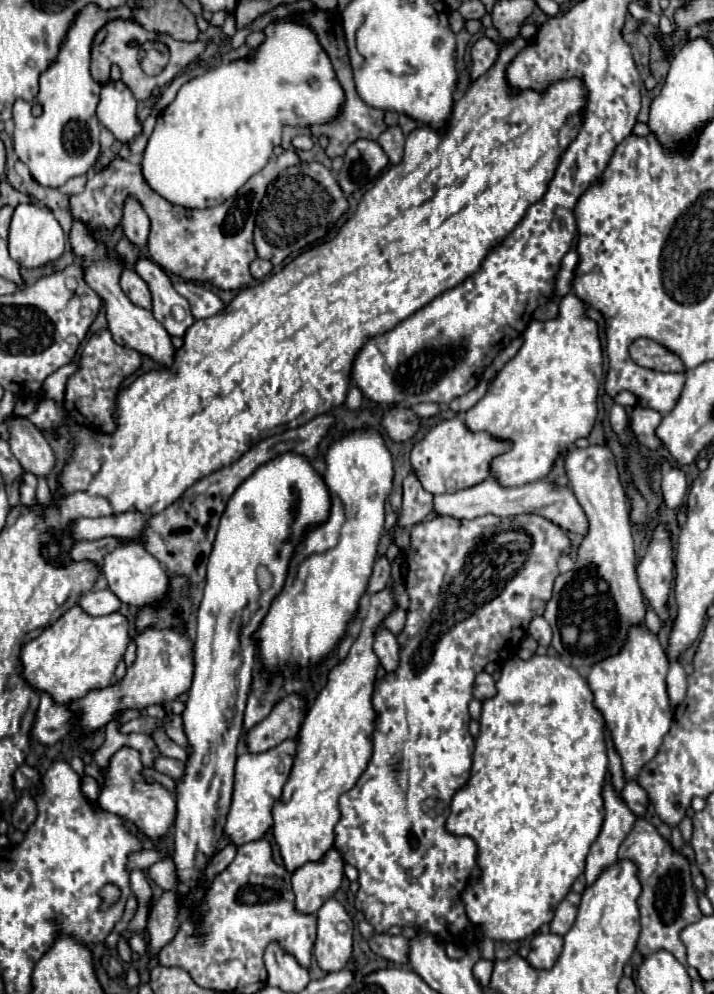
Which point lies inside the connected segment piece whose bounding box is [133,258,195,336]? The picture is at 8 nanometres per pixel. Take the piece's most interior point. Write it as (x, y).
(164, 295)

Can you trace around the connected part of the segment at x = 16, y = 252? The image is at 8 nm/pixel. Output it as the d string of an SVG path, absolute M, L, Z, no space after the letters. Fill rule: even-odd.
M19 204L11 218L9 228L9 254L23 268L39 268L49 262L55 262L65 250L65 234L55 220L53 212L35 204Z

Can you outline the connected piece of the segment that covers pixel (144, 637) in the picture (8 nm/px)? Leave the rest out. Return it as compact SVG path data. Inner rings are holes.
M147 626L135 636L135 646L137 646L137 660L127 670L121 684L113 684L103 690L93 690L85 698L71 702L71 710L83 710L83 718L79 718L79 726L83 728L83 732L91 732L105 726L109 720L113 720L117 710L127 708L145 710L151 704L171 702L191 688L193 642L185 626L163 630Z

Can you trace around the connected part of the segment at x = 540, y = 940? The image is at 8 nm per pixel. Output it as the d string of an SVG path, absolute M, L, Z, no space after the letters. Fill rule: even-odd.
M539 932L531 940L531 952L527 956L527 962L537 970L547 970L555 964L563 948L563 938L551 932Z

